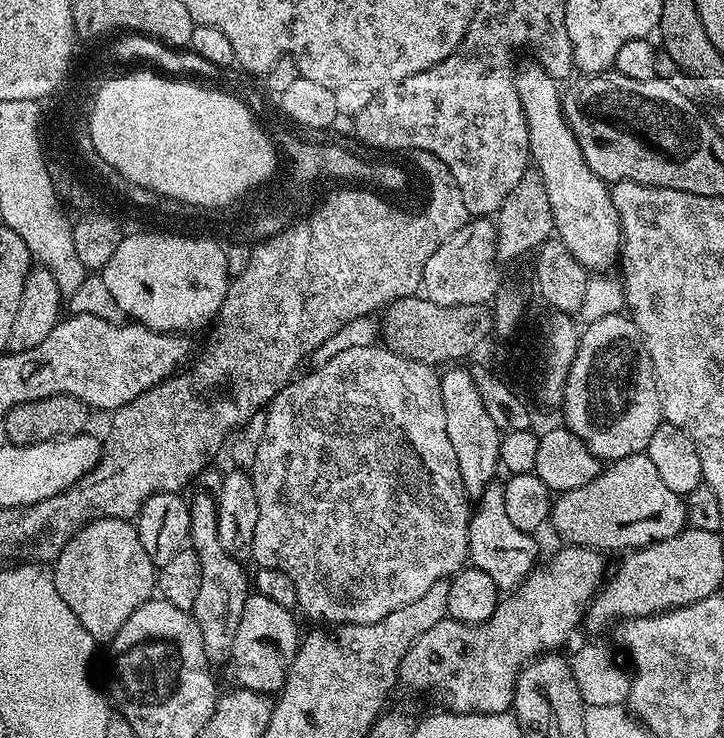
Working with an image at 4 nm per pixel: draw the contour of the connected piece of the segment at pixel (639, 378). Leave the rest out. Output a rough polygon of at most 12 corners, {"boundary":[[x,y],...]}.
{"boundary":[[627,315],[580,332],[563,427],[601,462],[647,453],[662,422]]}

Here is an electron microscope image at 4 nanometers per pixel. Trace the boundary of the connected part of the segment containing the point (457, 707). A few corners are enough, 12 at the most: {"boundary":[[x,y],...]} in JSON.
{"boundary":[[564,546],[484,624],[430,626],[398,680],[449,712],[512,708],[525,664],[606,579]]}

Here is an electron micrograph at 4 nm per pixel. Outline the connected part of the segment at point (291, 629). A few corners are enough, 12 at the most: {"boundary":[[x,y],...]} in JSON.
{"boundary":[[249,595],[230,664],[239,687],[283,688],[302,639],[289,609]]}

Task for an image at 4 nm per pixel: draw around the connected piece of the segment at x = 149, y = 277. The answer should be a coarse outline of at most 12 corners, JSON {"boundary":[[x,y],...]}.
{"boundary":[[133,231],[102,270],[129,321],[192,334],[230,277],[215,239]]}

